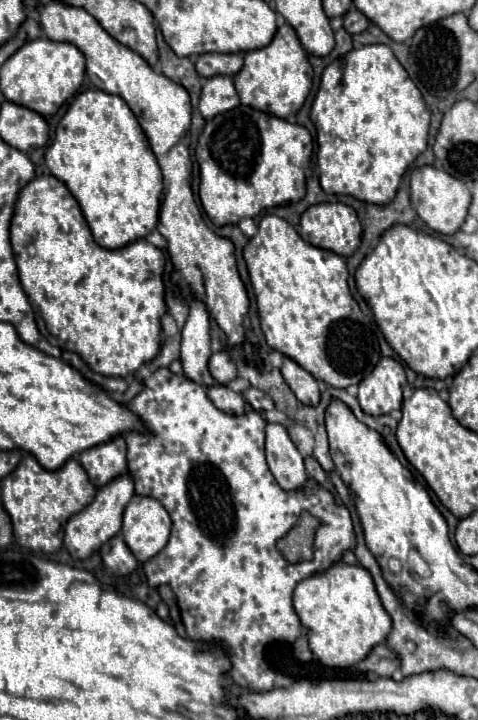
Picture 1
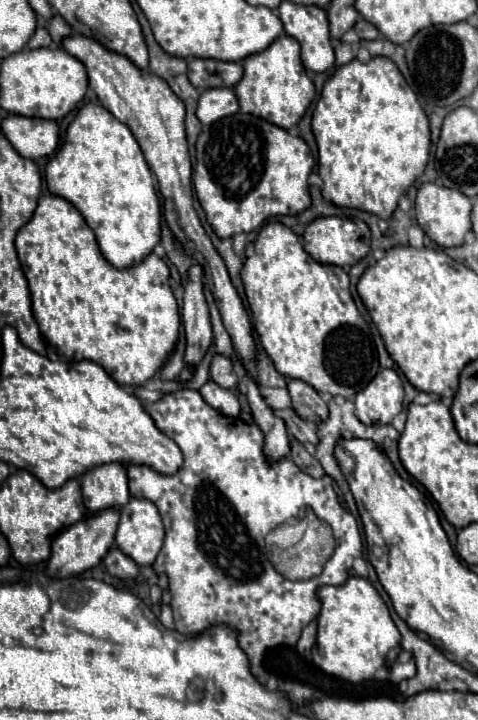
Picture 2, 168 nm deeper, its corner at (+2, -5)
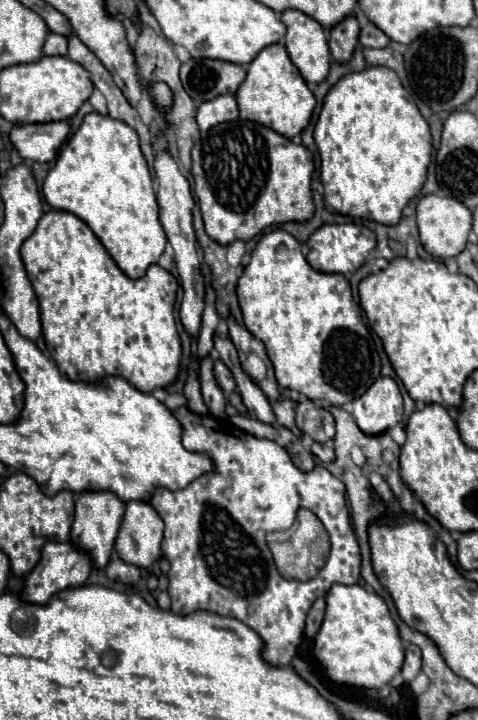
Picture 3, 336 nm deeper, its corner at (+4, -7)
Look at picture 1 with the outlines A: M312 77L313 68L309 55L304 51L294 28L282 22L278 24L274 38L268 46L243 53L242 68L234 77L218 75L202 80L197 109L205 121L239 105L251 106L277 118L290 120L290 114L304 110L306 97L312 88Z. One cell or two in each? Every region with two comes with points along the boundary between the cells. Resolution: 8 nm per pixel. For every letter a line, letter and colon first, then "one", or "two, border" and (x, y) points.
A: two, border (231, 77), (230, 79), (241, 104)

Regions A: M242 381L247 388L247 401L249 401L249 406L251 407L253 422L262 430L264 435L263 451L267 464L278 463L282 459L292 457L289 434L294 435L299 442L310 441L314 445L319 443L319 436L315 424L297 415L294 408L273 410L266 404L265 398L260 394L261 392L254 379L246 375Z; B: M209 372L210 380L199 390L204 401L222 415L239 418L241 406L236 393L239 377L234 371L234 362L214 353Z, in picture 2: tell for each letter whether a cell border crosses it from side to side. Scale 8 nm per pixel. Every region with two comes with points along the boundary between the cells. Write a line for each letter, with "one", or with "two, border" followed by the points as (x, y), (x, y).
A: two, border (273, 410), (284, 423), (289, 433)
B: two, border (210, 380), (224, 388), (235, 391)

